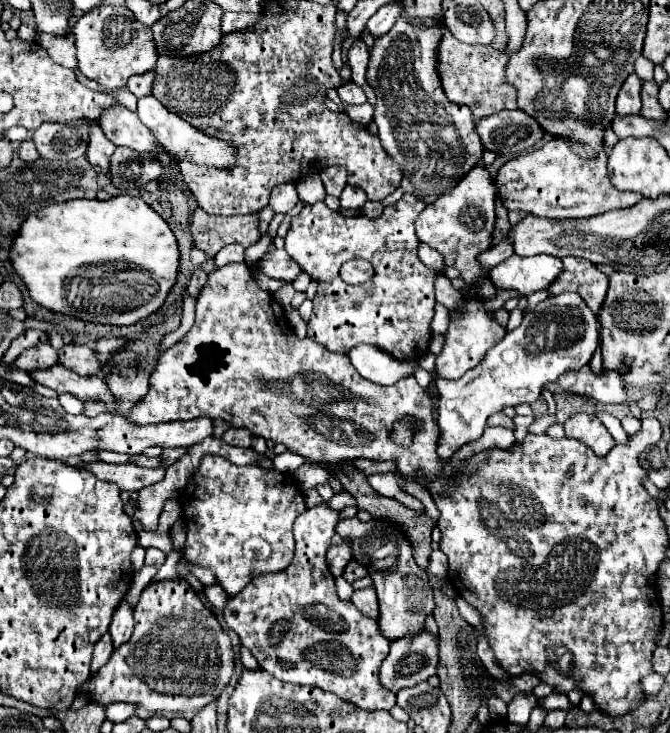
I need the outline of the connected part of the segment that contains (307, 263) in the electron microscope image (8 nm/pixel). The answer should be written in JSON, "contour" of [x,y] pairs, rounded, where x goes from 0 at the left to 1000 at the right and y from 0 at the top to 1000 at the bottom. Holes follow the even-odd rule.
{"contour":[[[603,265],[600,273],[594,273],[588,281],[573,284],[570,295],[564,297],[546,297],[540,292],[528,297],[516,297],[499,286],[493,286],[484,276],[454,281],[445,295],[433,300],[433,311],[427,319],[427,344],[433,347],[436,355],[445,357],[445,363],[460,371],[466,382],[475,385],[475,396],[469,404],[469,426],[460,439],[460,458],[475,467],[478,472],[507,480],[516,477],[516,472],[531,472],[531,469],[555,469],[579,480],[582,486],[591,486],[594,491],[621,491],[630,488],[640,479],[642,439],[648,431],[648,379],[657,377],[654,368],[639,366],[636,360],[627,357],[621,341],[624,341],[624,322],[618,317],[618,300],[621,295],[636,284],[636,278],[612,265]],[[525,352],[546,352],[555,357],[561,374],[552,385],[537,387],[537,390],[522,390],[516,387],[504,368],[516,355]]]}

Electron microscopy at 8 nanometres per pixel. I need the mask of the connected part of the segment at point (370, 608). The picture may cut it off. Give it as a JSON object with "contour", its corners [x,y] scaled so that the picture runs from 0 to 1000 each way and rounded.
{"contour":[[[555,799],[531,805],[528,813],[525,813],[525,824],[534,832],[540,832],[543,838],[552,838],[552,843],[564,843],[564,819],[561,819],[561,810],[558,810]]]}

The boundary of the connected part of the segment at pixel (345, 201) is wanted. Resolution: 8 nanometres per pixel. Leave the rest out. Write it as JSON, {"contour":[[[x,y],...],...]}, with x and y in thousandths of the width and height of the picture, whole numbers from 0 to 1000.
{"contour":[[[516,251],[510,265],[507,265],[507,281],[510,284],[525,284],[525,286],[537,286],[546,276],[546,265],[543,259],[534,259],[531,254]]]}

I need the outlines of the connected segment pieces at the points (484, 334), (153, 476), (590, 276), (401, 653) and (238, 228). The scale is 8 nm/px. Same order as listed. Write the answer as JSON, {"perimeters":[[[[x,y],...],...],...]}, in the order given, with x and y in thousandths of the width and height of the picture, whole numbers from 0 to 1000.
{"perimeters":[[[[743,396],[740,409],[728,409],[728,412],[696,409],[693,426],[675,426],[672,428],[672,447],[666,453],[666,469],[663,469],[660,483],[651,488],[651,505],[660,516],[690,516],[701,502],[707,502],[719,494],[719,488],[725,486],[725,480],[734,472],[740,472],[755,458],[755,450],[746,442],[740,442],[740,437],[734,434],[734,428],[728,423],[743,423],[761,407],[770,407],[770,401],[761,396],[758,398]]],[[[134,630],[134,633],[125,633],[122,638],[134,641],[149,655],[161,655],[179,663],[179,668],[188,668],[188,671],[206,671],[215,663],[233,660],[242,655],[242,647],[248,647],[242,638],[206,638],[200,633]]],[[[839,352],[839,360],[836,377],[818,390],[818,404],[860,398],[893,431],[904,407],[907,377],[893,371],[884,357],[869,357],[869,352]]],[[[642,862],[627,868],[600,870],[582,879],[582,889],[567,909],[567,930],[576,941],[594,944],[615,939],[642,922],[654,911],[654,876]]],[[[293,284],[284,295],[281,314],[287,319],[287,336],[304,341],[316,352],[331,336],[355,330],[361,336],[376,336],[388,327],[385,295],[316,295],[301,284]]]]}

